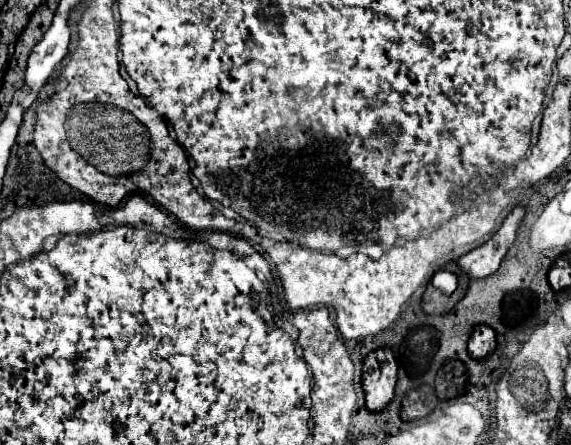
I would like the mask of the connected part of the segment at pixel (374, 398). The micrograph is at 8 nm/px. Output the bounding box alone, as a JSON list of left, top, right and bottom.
[362,347,396,411]

